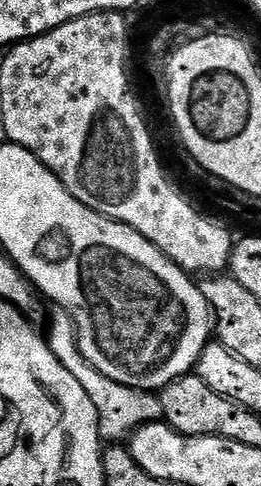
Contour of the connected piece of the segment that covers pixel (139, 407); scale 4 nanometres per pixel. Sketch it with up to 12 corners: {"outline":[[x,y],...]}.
{"outline":[[52,308],[47,343],[97,407],[100,438],[119,443],[163,421],[158,396],[101,375],[75,324]]}

